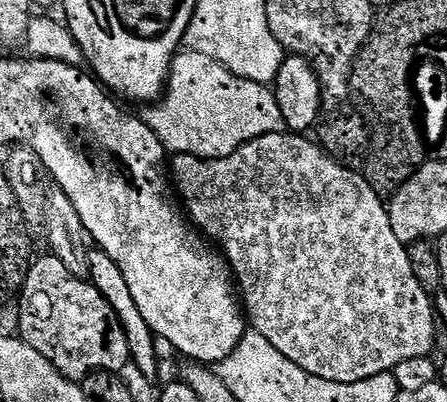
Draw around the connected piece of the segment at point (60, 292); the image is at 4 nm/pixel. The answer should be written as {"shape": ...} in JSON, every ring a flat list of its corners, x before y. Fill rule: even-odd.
{"shape":[[46,254,39,262,35,262,35,266,31,266,25,284,21,287,19,299,20,339,41,351,68,380,80,382,92,372,121,374,125,367,130,367,127,334,115,310,111,310,111,302,107,302,107,298,103,298,103,294,99,294,97,287,88,279,71,274,56,256],[63,336,79,336,79,346,85,346,85,360,91,360,91,364,85,364,83,352,75,352,75,356,57,356,61,350,71,346,63,344]]}

